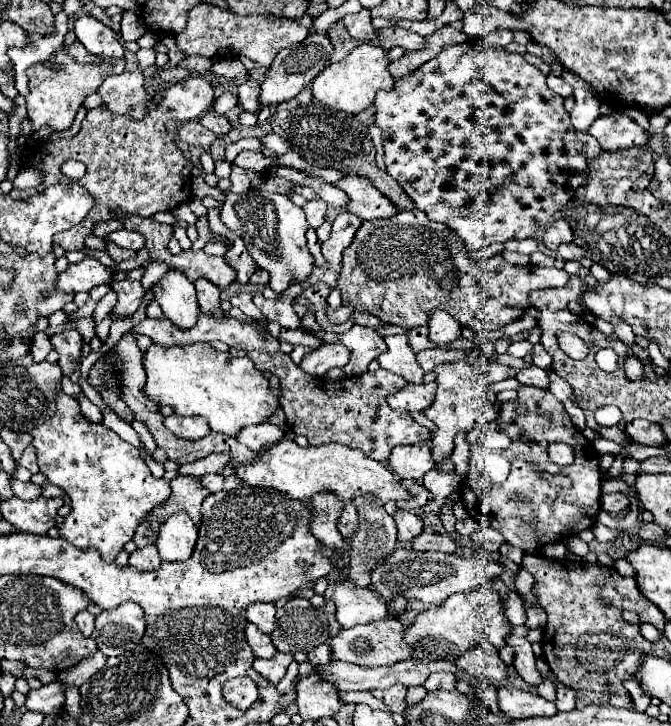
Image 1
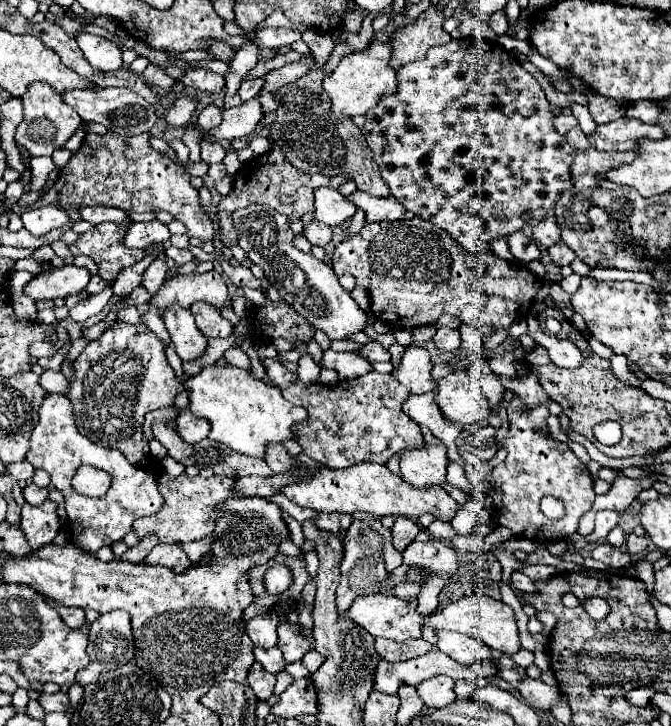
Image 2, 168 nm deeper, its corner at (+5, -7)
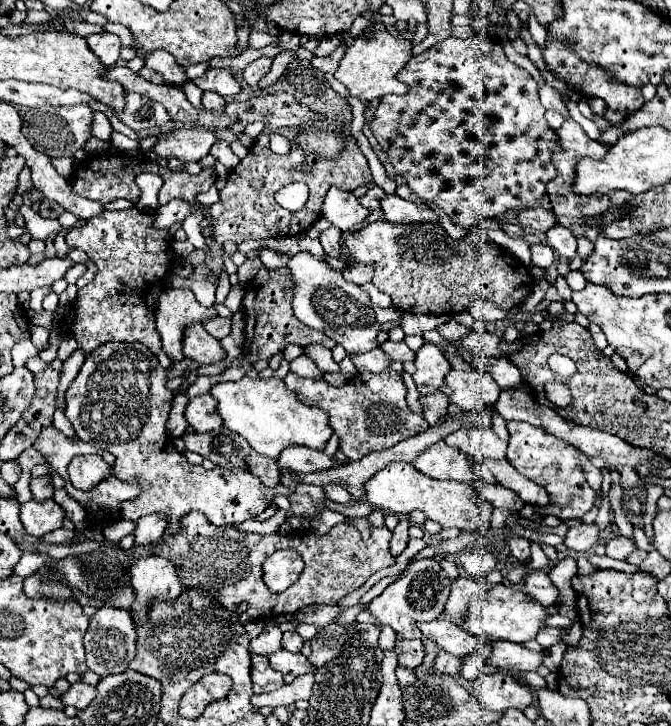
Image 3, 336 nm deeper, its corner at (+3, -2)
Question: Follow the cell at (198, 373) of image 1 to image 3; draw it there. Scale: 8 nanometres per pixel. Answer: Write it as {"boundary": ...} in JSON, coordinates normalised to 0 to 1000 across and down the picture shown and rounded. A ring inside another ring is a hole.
{"boundary":[[[365,518],[353,526],[320,529],[311,543],[323,551],[323,567],[332,576],[332,587],[359,598],[380,623],[407,634],[413,634],[419,620],[428,614],[458,614],[478,620],[496,598],[487,570],[475,562],[449,556],[416,521],[374,523],[371,518]]]}

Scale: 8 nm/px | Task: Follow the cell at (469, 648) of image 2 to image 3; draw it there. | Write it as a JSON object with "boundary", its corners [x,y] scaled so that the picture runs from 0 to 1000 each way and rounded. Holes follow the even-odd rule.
{"boundary":[[[669,854],[624,857],[621,862],[627,865],[630,876],[648,882],[657,895],[663,895],[669,901],[678,901],[684,906],[693,906],[693,904],[705,901],[711,895],[711,890],[717,887],[711,876],[696,873],[693,868],[687,868],[681,860],[675,860]]]}

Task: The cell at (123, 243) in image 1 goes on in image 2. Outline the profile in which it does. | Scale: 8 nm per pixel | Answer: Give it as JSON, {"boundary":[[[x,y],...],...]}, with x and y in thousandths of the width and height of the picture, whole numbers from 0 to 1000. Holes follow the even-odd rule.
{"boundary":[[[219,304],[219,307],[198,307],[195,315],[189,318],[186,337],[198,343],[219,343],[222,337],[243,335],[255,326],[252,315],[240,304]]]}

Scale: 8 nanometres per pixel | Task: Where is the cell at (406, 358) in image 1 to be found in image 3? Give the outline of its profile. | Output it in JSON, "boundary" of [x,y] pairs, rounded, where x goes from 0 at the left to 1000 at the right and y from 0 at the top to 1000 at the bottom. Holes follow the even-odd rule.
{"boundary":[[[633,471],[621,485],[618,485],[618,512],[615,523],[621,529],[621,537],[633,543],[645,543],[663,529],[663,518],[672,510],[666,493],[660,490],[657,479]]]}

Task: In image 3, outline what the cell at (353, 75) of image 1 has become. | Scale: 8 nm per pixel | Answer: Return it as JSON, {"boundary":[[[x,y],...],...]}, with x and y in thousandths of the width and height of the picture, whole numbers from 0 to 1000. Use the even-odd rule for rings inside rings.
{"boundary":[[[553,41],[550,50],[532,52],[514,72],[511,83],[505,85],[505,94],[499,99],[499,107],[517,118],[520,129],[541,138],[553,140],[559,135],[568,135],[574,129],[604,129],[607,118],[598,116],[589,105],[592,99],[607,88],[613,80],[613,58],[607,52],[586,50],[583,44],[565,44]]]}

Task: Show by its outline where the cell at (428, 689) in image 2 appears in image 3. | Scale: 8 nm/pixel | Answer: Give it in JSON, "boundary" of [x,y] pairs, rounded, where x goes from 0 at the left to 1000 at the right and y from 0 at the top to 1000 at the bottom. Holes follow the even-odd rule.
{"boundary":[[[654,898],[654,904],[648,906],[648,928],[666,928],[666,931],[684,931],[684,917],[687,917],[687,909],[681,904],[672,904],[669,898]]]}

